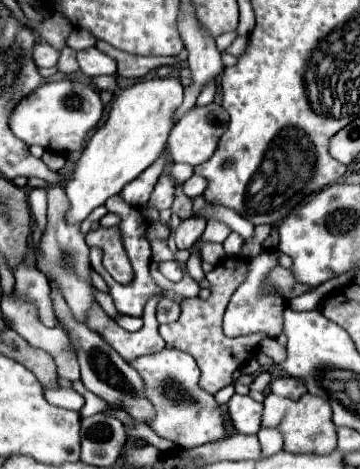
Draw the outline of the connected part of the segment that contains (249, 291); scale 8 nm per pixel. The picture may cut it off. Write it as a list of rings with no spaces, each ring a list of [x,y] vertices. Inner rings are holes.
[[[263,250],[257,258],[249,260],[249,270],[245,282],[235,290],[223,317],[223,331],[228,337],[265,332],[271,338],[281,334],[281,312],[285,310],[285,300],[279,294],[265,290],[265,276],[279,264],[279,254],[275,250]]]

